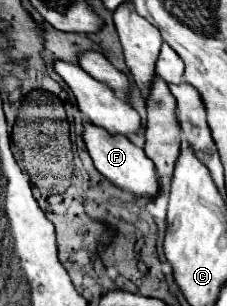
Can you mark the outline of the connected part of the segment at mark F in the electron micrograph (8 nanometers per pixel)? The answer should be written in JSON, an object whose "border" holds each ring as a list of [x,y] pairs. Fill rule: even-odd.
{"border":[[[84,123],[84,133],[82,139],[86,143],[86,149],[94,161],[94,167],[106,177],[110,179],[114,185],[118,185],[120,189],[132,193],[132,195],[148,195],[154,199],[156,195],[156,187],[158,187],[158,179],[156,179],[156,169],[154,163],[146,157],[144,149],[136,147],[128,137],[124,135],[112,135],[106,129],[100,129],[92,123]]]}

